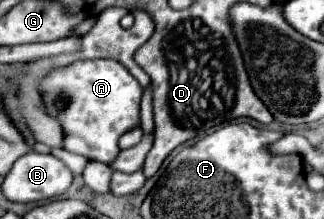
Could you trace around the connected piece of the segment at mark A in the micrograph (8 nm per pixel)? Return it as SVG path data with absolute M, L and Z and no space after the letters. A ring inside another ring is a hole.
M76 61L68 67L54 69L42 81L40 89L48 113L62 121L64 149L86 159L102 161L108 165L114 163L116 155L120 153L120 135L140 125L142 87L118 61Z

